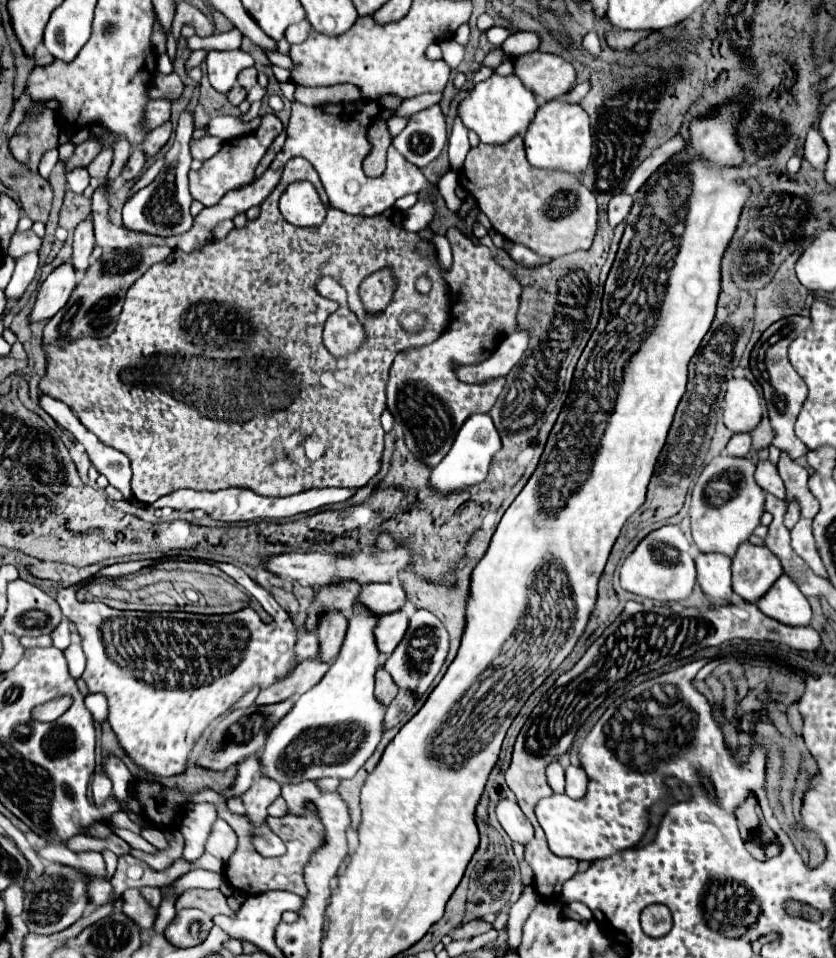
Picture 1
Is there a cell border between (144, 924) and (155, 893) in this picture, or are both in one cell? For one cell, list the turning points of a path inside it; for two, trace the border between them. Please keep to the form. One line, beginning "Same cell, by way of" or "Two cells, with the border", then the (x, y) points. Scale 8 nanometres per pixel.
Two cells, with the border (139, 889), (140, 893), (147, 900), (147, 902), (149, 902), (149, 904), (151, 904), (153, 908), (158, 910)

